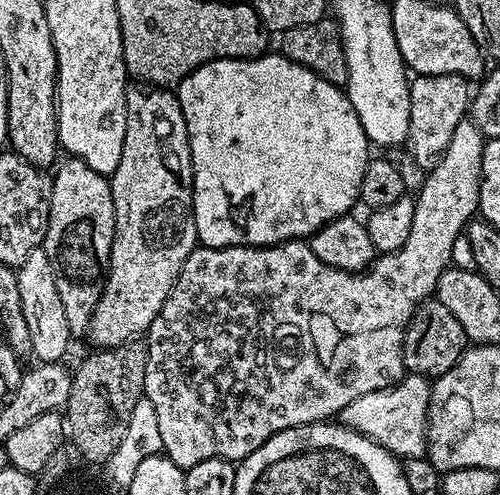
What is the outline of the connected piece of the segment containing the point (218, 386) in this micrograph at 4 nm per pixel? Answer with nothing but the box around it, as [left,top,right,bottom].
[145,117,483,469]

